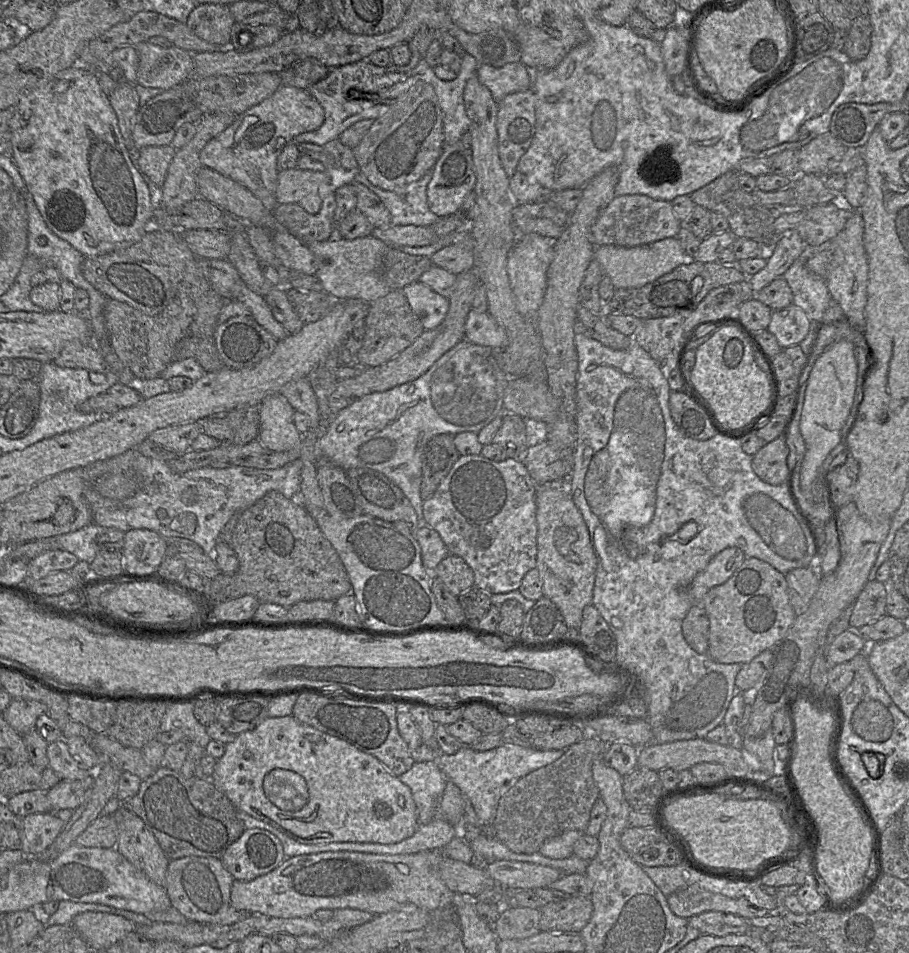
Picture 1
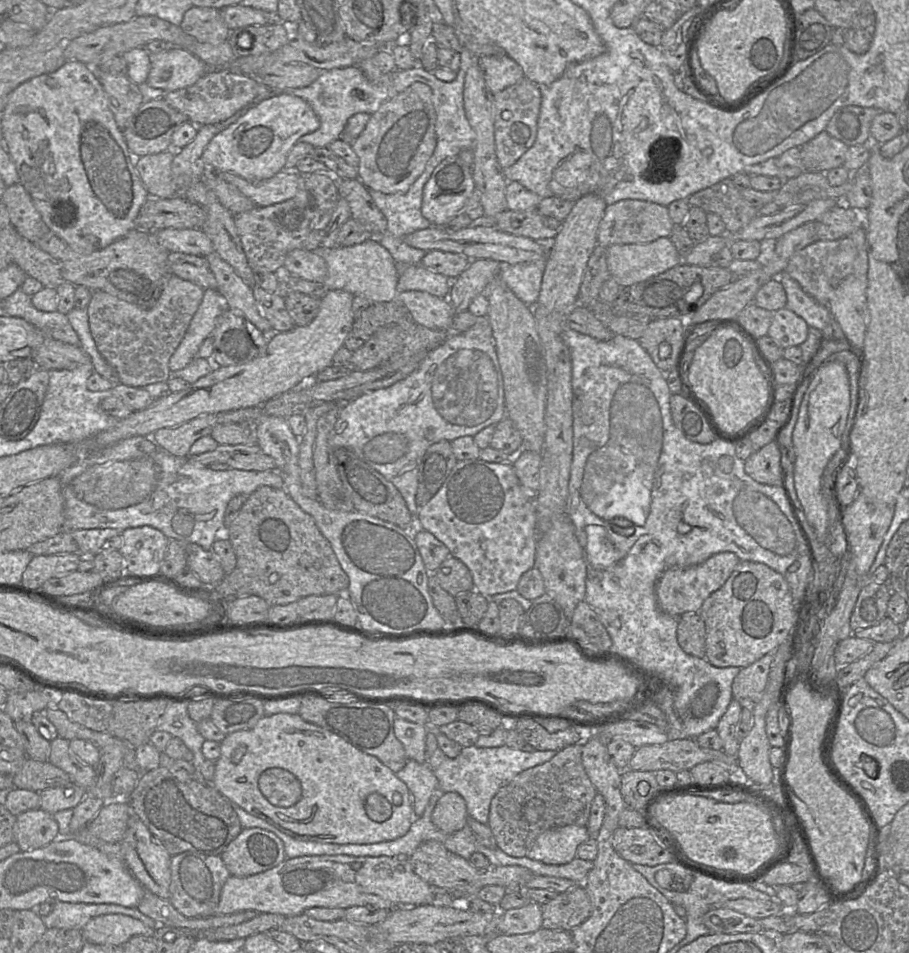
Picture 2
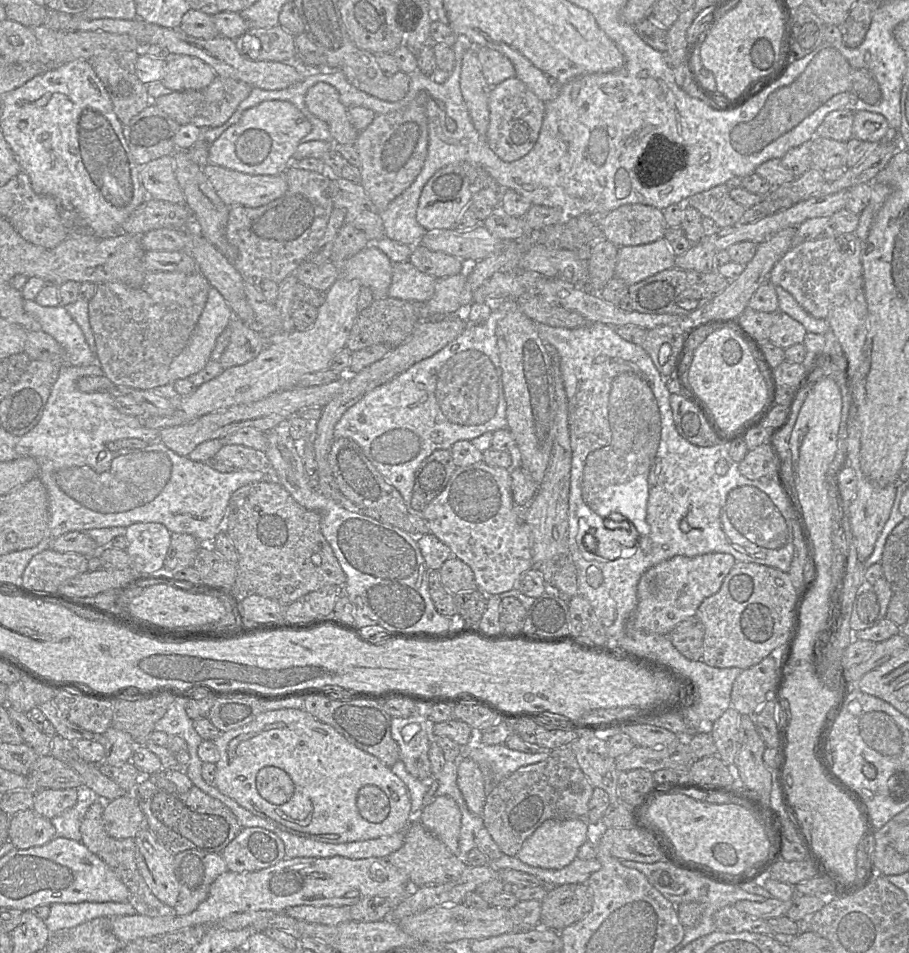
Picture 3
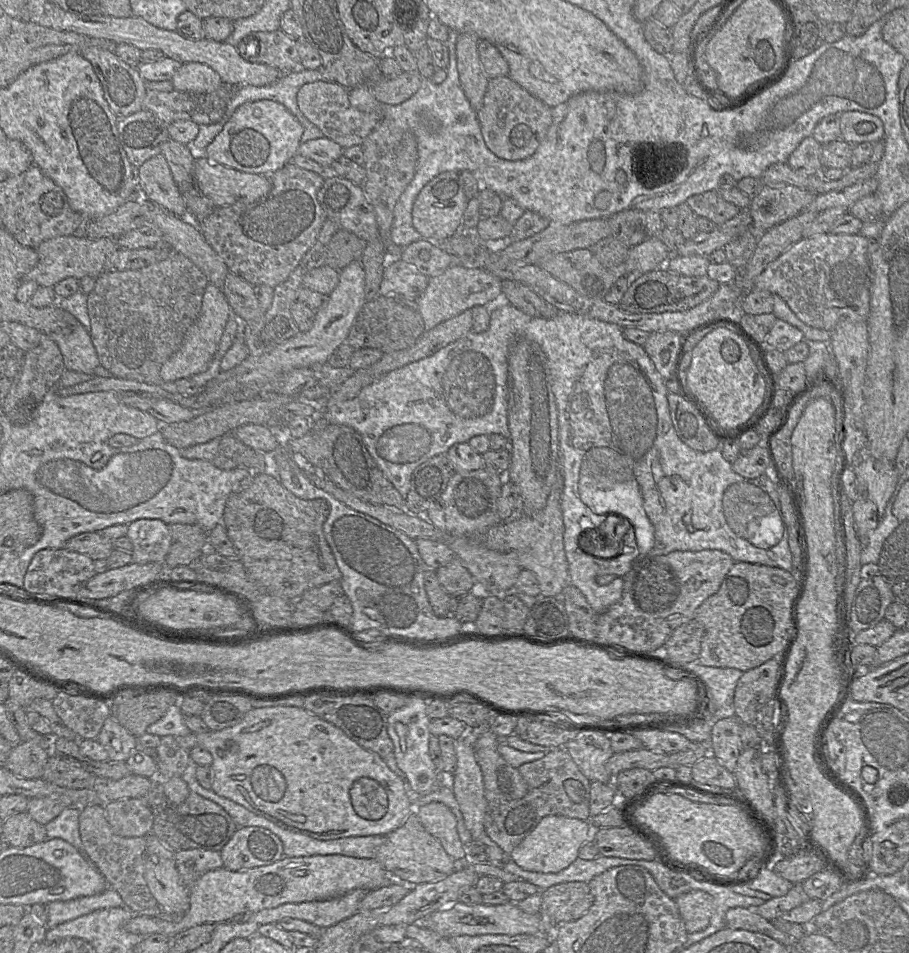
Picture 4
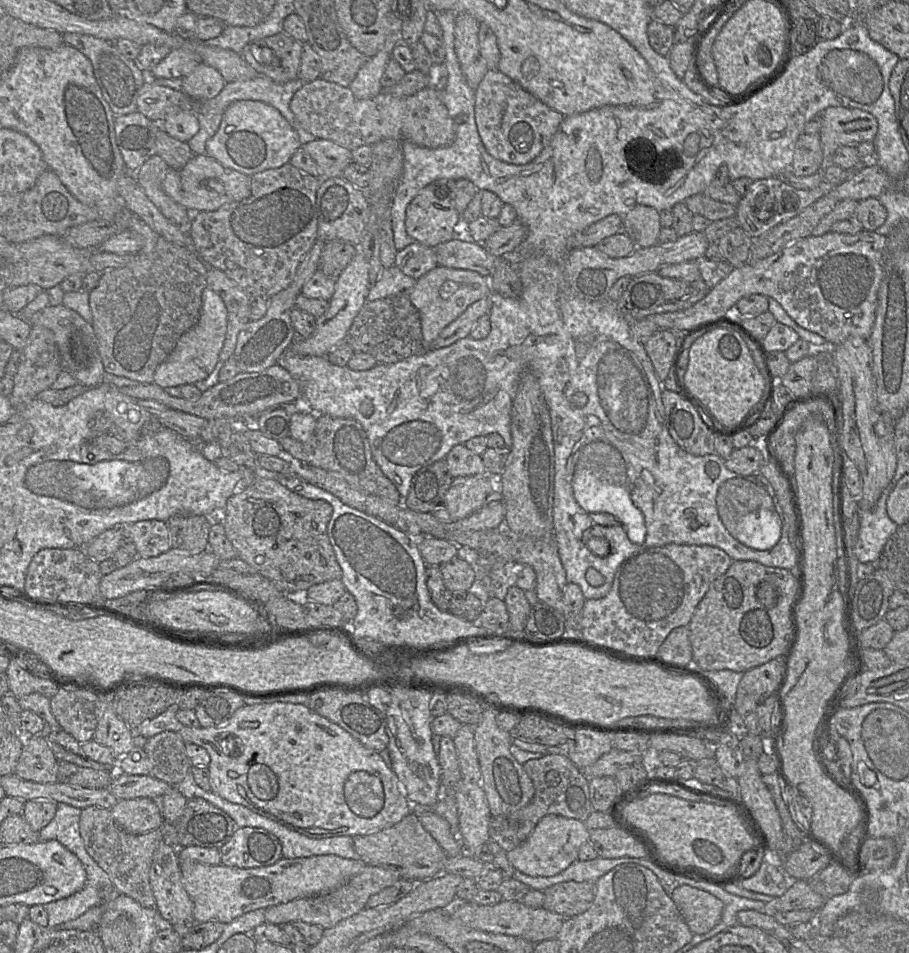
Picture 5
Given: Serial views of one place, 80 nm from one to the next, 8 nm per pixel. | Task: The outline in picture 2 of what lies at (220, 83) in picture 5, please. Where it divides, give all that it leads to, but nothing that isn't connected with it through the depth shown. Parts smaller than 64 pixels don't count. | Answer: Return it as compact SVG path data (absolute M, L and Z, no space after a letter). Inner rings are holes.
M179 47L149 53L150 71L145 83L165 93L186 88L209 70L196 56Z

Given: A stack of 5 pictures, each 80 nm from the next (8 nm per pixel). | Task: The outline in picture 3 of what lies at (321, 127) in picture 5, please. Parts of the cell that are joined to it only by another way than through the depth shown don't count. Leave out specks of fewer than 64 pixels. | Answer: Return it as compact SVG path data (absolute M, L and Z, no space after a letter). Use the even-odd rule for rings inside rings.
M324 82L314 84L305 95L305 103L314 116L328 124L335 144L353 145L355 143L359 132L351 124L348 109L341 103L339 93L333 86Z

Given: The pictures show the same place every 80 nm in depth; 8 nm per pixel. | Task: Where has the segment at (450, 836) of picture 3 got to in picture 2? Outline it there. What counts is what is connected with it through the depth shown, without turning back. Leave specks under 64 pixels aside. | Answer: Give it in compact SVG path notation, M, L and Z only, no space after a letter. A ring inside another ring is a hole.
M446 792L437 801L432 812L433 824L446 835L461 830L468 819L465 800L456 792Z

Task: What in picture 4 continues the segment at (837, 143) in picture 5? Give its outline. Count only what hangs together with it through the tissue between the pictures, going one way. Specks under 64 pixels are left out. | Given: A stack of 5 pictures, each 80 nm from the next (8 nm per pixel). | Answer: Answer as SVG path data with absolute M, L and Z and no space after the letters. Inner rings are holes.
M861 111L840 113L841 138L849 144L875 143L883 138L883 123L875 115Z

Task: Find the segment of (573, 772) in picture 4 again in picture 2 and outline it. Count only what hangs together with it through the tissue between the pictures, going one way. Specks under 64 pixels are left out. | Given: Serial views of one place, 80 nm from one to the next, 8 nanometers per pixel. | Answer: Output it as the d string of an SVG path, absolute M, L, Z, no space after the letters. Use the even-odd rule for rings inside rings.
M582 743L569 745L549 761L522 771L509 784L501 787L491 801L487 825L499 849L512 857L525 857L537 837L546 830L565 825L587 826L591 804L597 793L583 767Z

